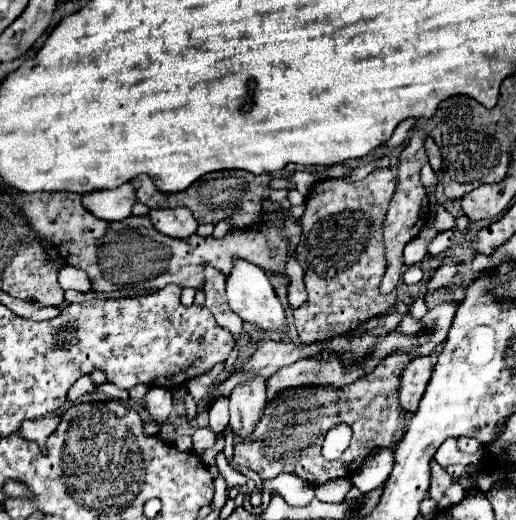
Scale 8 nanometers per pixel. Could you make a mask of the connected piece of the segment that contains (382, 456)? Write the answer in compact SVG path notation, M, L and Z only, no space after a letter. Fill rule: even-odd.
M380 448L352 476L352 482L366 494L374 488L380 488L386 482L386 478L392 472L392 466L394 466L394 452L390 448Z

